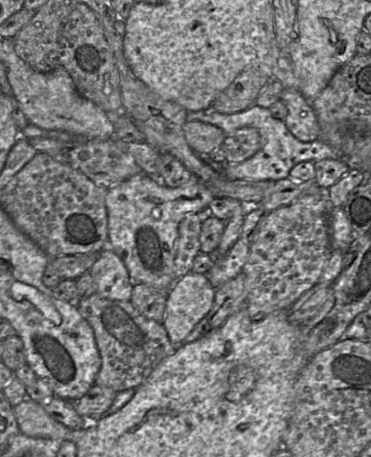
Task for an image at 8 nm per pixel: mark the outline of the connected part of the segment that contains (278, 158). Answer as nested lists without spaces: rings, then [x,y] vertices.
[[[256,104],[234,114],[222,114],[210,106],[208,109],[202,111],[187,112],[186,121],[210,123],[222,129],[226,136],[233,134],[242,127],[253,127],[258,130],[261,142],[259,151],[243,162],[231,163],[225,160],[220,164],[228,180],[277,181],[289,178],[291,169],[300,162],[316,162],[322,159],[340,159],[340,156],[322,139],[316,139],[312,142],[302,142],[298,140],[289,131],[284,121],[272,116],[269,108],[263,108]]]

